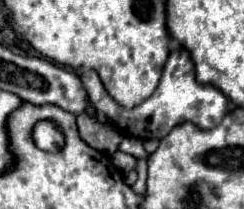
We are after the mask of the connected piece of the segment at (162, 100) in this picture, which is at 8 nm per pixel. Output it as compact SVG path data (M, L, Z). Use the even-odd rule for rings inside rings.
M180 47L170 53L156 91L132 109L118 105L108 95L108 91L104 89L96 71L84 71L80 75L80 79L92 99L92 105L96 107L96 111L106 113L110 121L114 121L120 129L124 129L126 133L130 133L132 137L138 137L138 139L162 139L164 135L168 135L168 131L172 127L176 127L176 123L184 123L184 121L192 121L198 127L212 129L212 127L220 125L222 117L226 115L226 107L228 107L228 97L220 89L216 89L214 85L202 85L196 81L194 61L192 61L190 53Z

